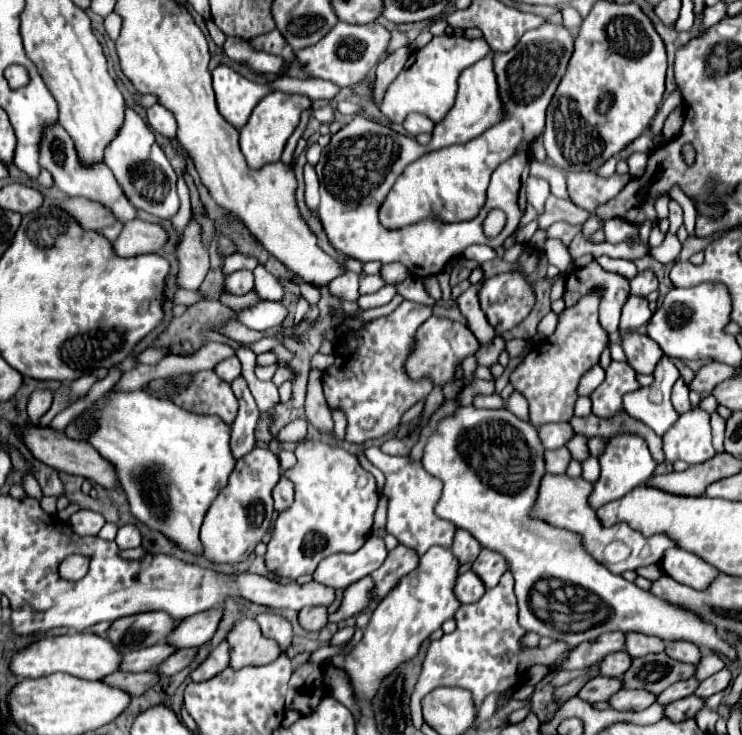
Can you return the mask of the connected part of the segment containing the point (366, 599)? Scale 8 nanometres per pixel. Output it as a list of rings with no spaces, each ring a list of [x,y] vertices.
[[[364,577],[362,581],[356,581],[354,585],[350,585],[346,591],[344,591],[344,601],[342,601],[342,609],[338,609],[334,615],[330,615],[330,621],[342,621],[342,619],[348,619],[348,617],[354,617],[358,615],[362,609],[366,609],[372,601],[370,597],[370,577]]]

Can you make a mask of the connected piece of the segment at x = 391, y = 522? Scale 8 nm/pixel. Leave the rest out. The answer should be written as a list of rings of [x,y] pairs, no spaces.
[[[377,446],[366,449],[364,455],[374,467],[378,467],[386,475],[384,495],[390,497],[386,531],[392,533],[398,539],[398,543],[414,549],[418,555],[426,553],[426,549],[430,549],[432,545],[450,547],[456,527],[454,523],[434,515],[434,505],[438,501],[438,493],[442,491],[442,483],[436,477],[430,477],[422,469],[420,461],[412,463],[408,457],[390,457]]]

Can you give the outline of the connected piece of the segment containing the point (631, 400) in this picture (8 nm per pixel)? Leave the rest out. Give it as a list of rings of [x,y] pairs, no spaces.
[[[664,355],[654,369],[654,383],[624,395],[626,413],[646,423],[658,437],[662,437],[680,417],[670,403],[670,391],[678,377],[680,373],[676,365]]]

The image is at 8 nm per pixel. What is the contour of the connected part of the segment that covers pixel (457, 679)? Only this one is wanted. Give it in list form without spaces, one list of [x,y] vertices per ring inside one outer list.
[[[506,571],[500,583],[492,589],[486,589],[484,597],[476,603],[460,605],[456,613],[456,631],[442,635],[438,641],[432,641],[426,649],[422,661],[422,673],[410,697],[410,709],[418,707],[418,701],[436,687],[462,687],[472,693],[474,705],[480,707],[490,693],[500,693],[498,707],[504,707],[512,693],[516,691],[518,679],[522,679],[534,665],[552,665],[559,656],[569,651],[564,641],[554,641],[546,648],[526,647],[522,637],[526,629],[518,623],[518,605],[514,595],[512,573]]]

